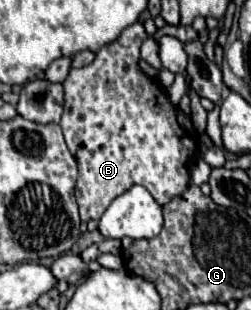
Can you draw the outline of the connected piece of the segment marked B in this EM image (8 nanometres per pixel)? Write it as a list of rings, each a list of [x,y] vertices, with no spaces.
[[[143,22],[131,24],[113,44],[101,48],[91,64],[73,68],[63,80],[65,106],[59,124],[63,128],[63,136],[67,138],[67,146],[79,164],[75,196],[83,222],[99,220],[107,206],[133,184],[145,186],[161,206],[165,206],[171,198],[183,194],[191,184],[189,166],[195,160],[197,144],[193,136],[187,136],[185,132],[185,114],[175,108],[165,88],[139,68],[139,48],[145,38],[147,32]]]

